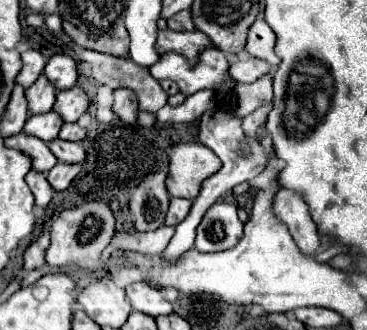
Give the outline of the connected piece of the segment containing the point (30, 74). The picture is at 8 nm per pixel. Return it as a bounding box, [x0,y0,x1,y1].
[17,48,47,88]

